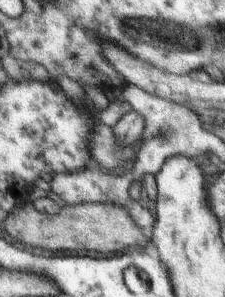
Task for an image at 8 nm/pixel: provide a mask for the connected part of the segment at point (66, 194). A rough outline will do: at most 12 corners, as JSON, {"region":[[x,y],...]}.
{"region":[[100,163],[62,174],[51,190],[67,205],[121,204],[142,228],[156,217],[129,195],[130,174]]}

